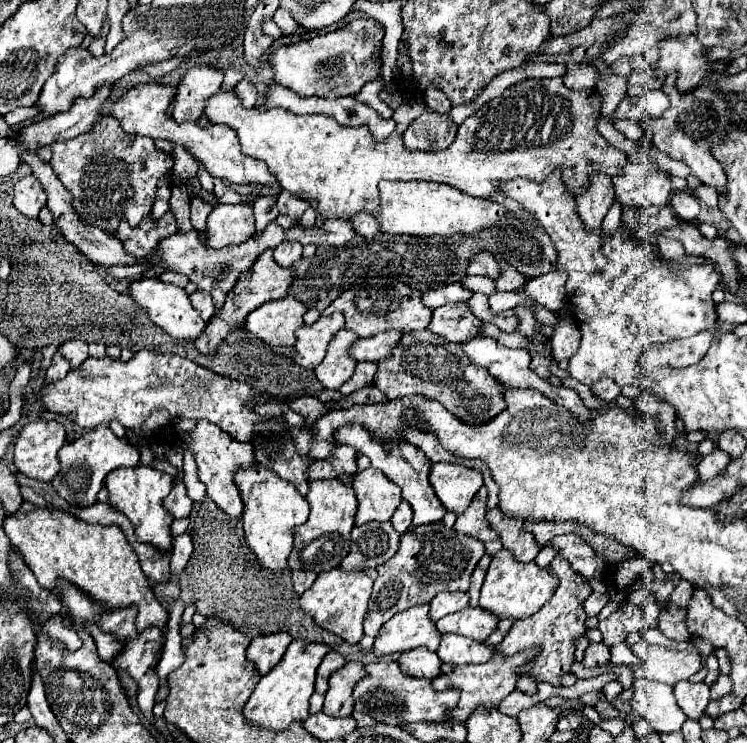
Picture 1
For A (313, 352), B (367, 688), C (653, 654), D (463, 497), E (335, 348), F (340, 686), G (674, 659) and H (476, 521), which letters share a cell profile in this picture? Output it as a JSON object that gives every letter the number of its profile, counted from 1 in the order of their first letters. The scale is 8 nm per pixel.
{"A":1,"B":2,"C":3,"D":4,"E":5,"F":6,"G":3,"H":7}

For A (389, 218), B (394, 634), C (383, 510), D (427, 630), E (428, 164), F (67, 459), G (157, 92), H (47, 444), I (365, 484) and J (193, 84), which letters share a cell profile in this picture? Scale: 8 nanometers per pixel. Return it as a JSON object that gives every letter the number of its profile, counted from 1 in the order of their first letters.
{"A":1,"B":2,"C":3,"D":2,"E":4,"F":5,"G":6,"H":7,"I":3,"J":8}

